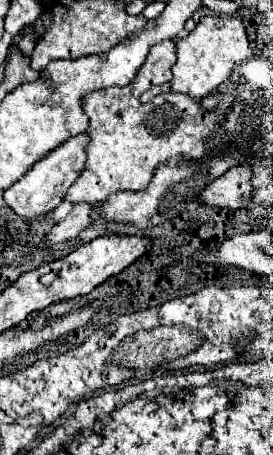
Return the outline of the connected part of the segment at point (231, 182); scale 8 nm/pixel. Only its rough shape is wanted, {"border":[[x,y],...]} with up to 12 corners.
{"border":[[253,165],[231,167],[201,193],[213,207],[247,207]]}

